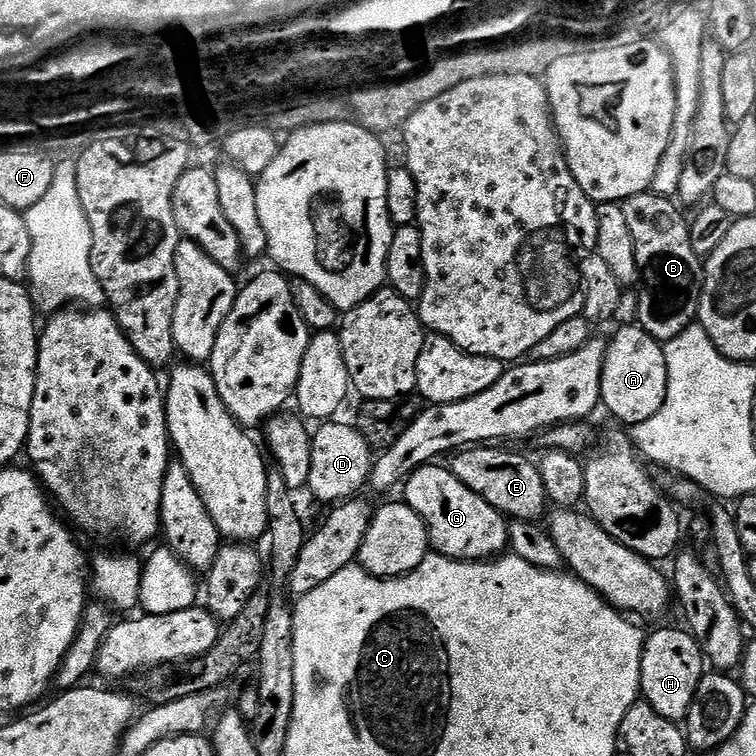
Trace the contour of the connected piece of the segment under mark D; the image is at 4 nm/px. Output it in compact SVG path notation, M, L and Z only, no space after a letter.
M324 422L320 429L312 432L312 453L310 454L310 478L307 491L313 492L320 500L325 500L328 506L337 502L351 500L356 492L368 483L368 475L372 472L374 450L366 442L366 438L351 423L336 424Z

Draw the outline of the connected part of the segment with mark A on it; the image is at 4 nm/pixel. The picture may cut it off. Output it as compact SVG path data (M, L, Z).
M620 326L615 329L612 340L607 341L608 349L602 366L600 402L603 411L608 411L624 426L646 422L662 410L662 402L668 389L668 363L664 344L639 326Z

